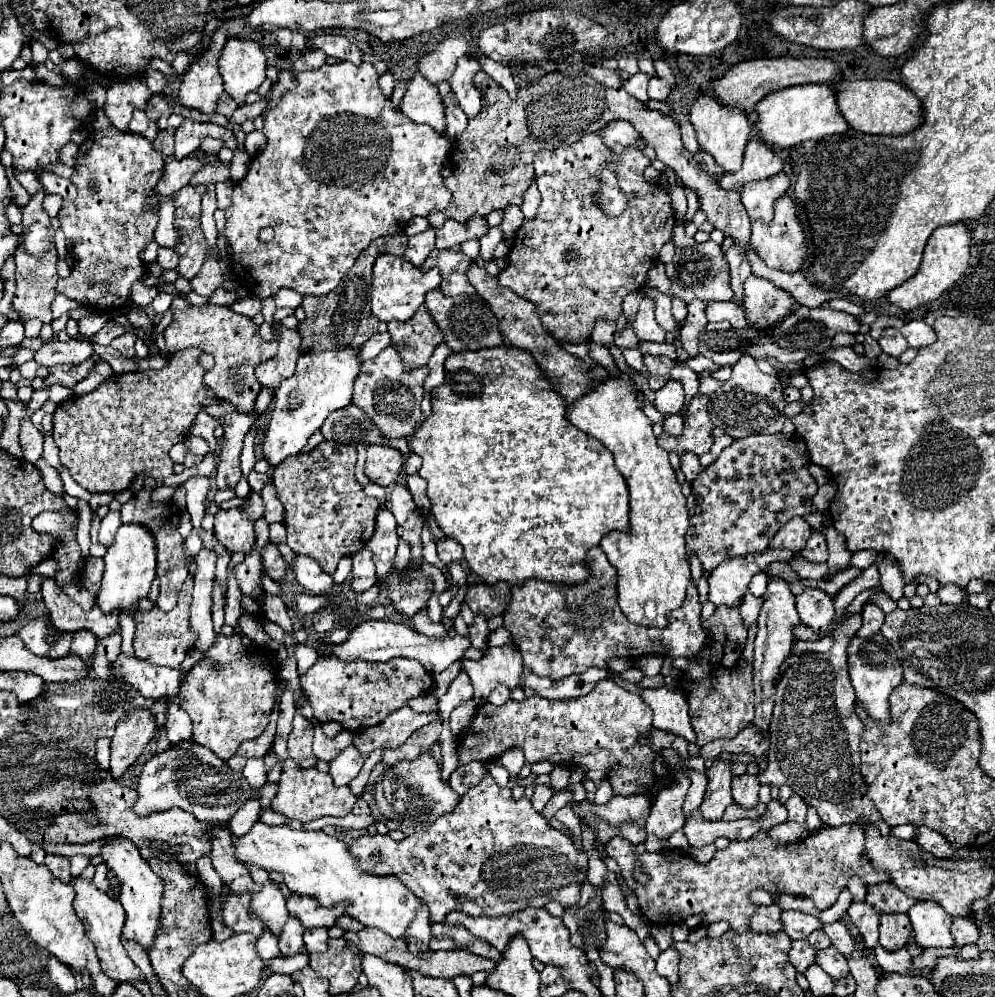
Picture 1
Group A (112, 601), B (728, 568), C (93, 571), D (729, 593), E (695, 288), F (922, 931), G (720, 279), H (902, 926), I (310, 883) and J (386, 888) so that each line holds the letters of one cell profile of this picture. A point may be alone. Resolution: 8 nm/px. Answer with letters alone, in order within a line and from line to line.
A
B D
C
E G
F
H
I J

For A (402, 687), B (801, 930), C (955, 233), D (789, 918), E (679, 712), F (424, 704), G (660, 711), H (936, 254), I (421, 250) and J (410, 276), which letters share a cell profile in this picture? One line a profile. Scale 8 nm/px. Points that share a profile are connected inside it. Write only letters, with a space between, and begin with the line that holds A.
A
B D
C H
E G
F
I
J

